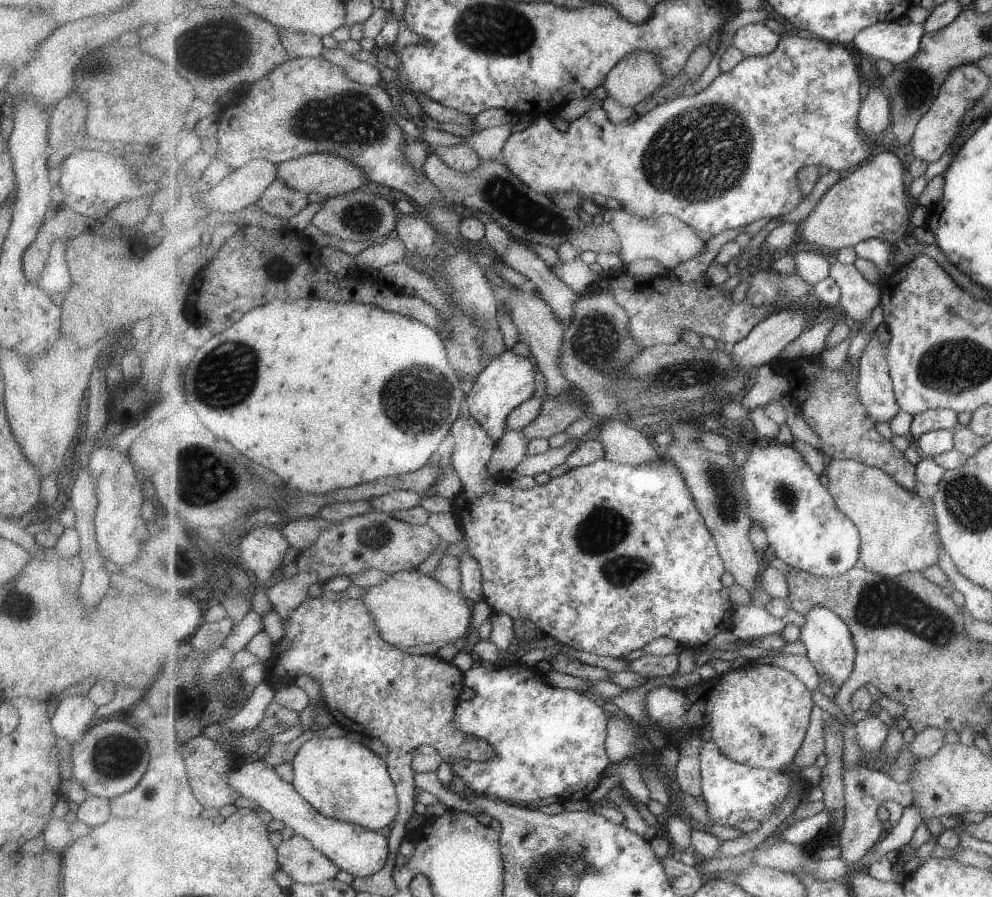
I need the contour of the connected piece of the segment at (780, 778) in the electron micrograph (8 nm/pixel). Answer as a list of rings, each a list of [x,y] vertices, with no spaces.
[[[713,738],[703,744],[700,760],[702,761],[703,798],[706,800],[712,824],[729,826],[729,828],[734,828],[733,826],[737,826],[743,820],[758,822],[767,820],[789,798],[789,788],[794,780],[796,781],[795,790],[799,796],[807,794],[809,786],[813,786],[800,780],[800,768],[797,768],[795,764],[785,771],[751,768],[749,765],[741,764],[725,756]]]

